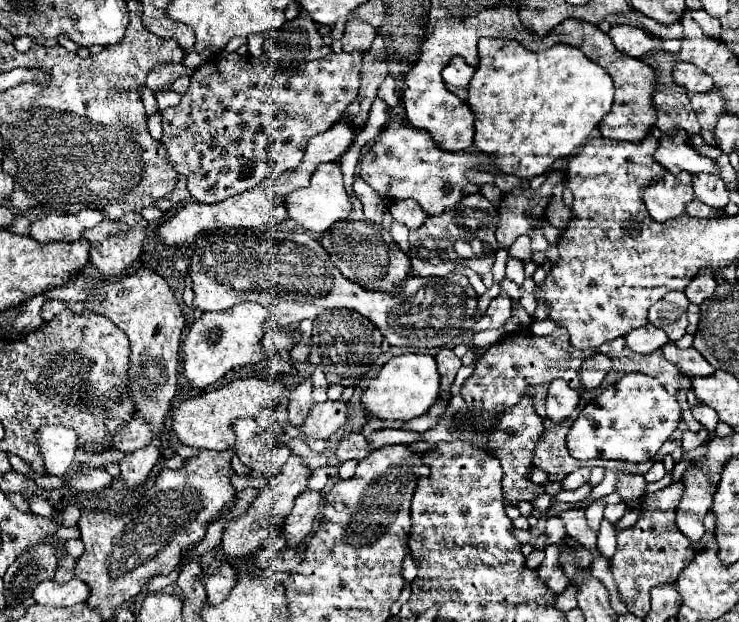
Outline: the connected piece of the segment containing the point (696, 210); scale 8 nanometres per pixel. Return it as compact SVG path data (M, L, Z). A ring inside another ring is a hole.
M691 200L691 202L687 202L687 210L685 210L689 216L695 216L695 218L715 218L715 216L719 216L721 214L721 210L715 210L715 208L711 208L711 206L707 206L707 204L703 204L701 200Z

